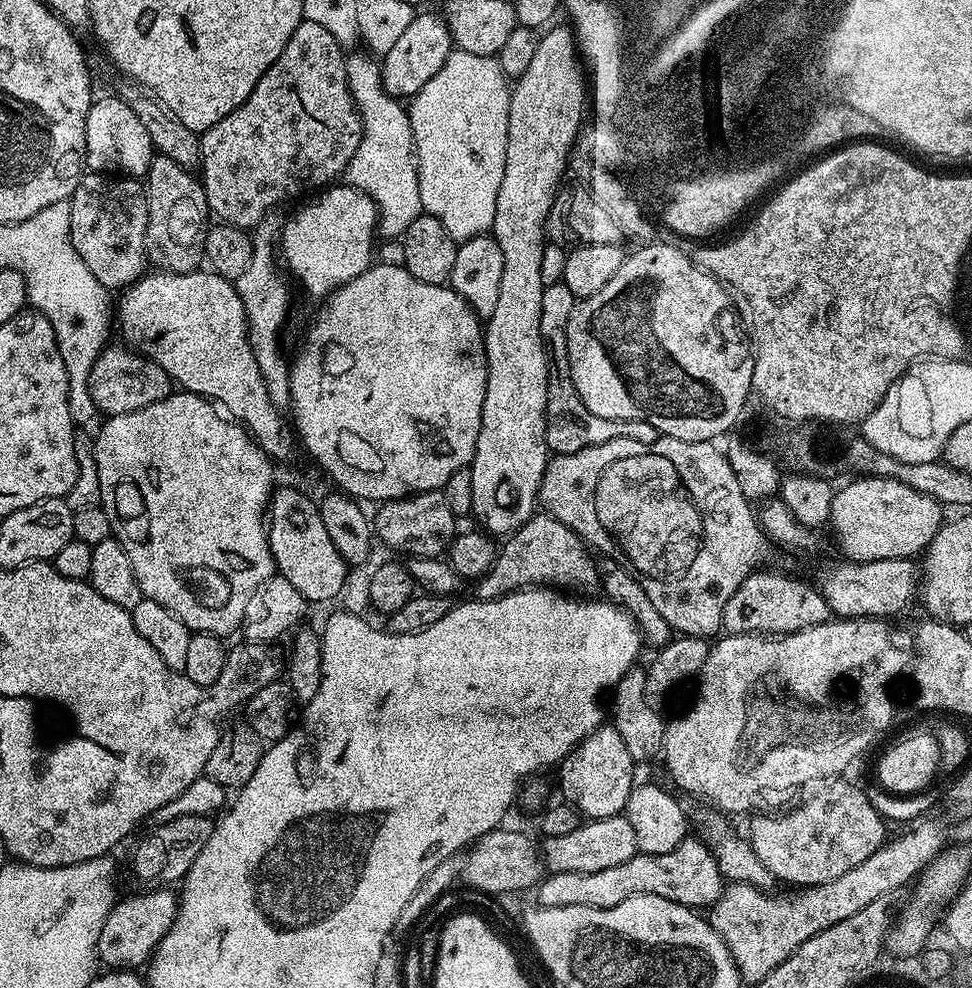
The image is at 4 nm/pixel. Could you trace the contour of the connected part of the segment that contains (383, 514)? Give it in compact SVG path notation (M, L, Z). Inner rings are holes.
M443 491L418 492L401 500L386 500L374 512L374 536L377 541L389 544L396 552L409 552L409 557L440 558L447 553L453 536L457 535L456 516L452 504Z

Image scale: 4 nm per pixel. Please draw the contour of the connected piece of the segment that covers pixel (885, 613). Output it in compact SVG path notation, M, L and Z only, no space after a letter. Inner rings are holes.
M882 558L878 562L839 563L822 565L814 577L814 583L833 617L889 618L906 611L912 600L914 604L919 587L919 569L913 559Z

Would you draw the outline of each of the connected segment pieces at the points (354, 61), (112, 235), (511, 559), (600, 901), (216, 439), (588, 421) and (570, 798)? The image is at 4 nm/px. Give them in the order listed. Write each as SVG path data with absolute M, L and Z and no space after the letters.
M352 50L346 56L346 82L360 112L364 136L354 150L346 169L347 183L362 190L376 204L378 232L384 238L400 238L424 212L422 194L418 192L416 148L412 145L412 127L408 109L382 86L377 57L364 50Z
M89 171L80 177L74 194L70 197L70 238L78 258L86 262L86 270L98 278L103 288L123 290L139 280L146 272L146 226L148 225L148 207L144 197L144 184L136 178L117 178L112 174Z
M547 514L533 515L499 545L498 555L490 570L475 581L475 599L493 600L533 586L551 586L557 590L592 588L595 584L597 587L598 564L595 559L592 561L591 555L589 545L574 530Z
M686 838L666 854L651 856L640 852L619 866L594 870L594 874L548 872L536 885L534 895L536 895L535 903L541 908L554 906L609 908L618 906L618 902L626 902L626 898L634 898L638 894L654 894L658 898L670 898L670 902L684 904L693 910L708 910L716 903L725 887L726 881L720 875L718 862L704 841L699 838Z
M173 391L171 396L162 398L162 402L142 406L142 410L134 410L130 414L107 417L103 422L105 424L96 436L96 480L100 483L98 500L110 518L112 536L122 546L122 550L126 550L130 566L134 566L134 578L138 578L141 593L147 599L169 608L193 633L208 632L212 636L228 638L235 628L237 631L243 625L246 602L254 594L256 587L274 574L266 523L266 513L274 491L273 461L257 446L243 424L221 414L213 401L195 396L192 392Z
M563 282L549 284L542 294L542 342L548 355L548 381L546 382L546 442L549 453L557 456L569 456L583 448L602 446L614 438L630 438L634 442L654 442L661 434L648 420L615 420L598 418L591 410L586 410L586 402L578 394L570 378L570 362L564 335L566 322L577 304L578 298Z
M615 726L595 728L558 765L563 803L572 805L581 817L588 820L621 815L634 787L632 768L634 762L630 758L630 750L626 750L626 742L622 742L622 734L618 734Z

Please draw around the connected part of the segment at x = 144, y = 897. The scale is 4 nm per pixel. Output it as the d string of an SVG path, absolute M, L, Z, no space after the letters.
M160 886L155 890L144 890L141 896L128 896L125 900L117 899L108 916L102 922L102 934L98 934L96 954L99 963L108 970L136 970L152 958L152 951L160 944L161 938L174 922L178 907L178 896L171 887Z

